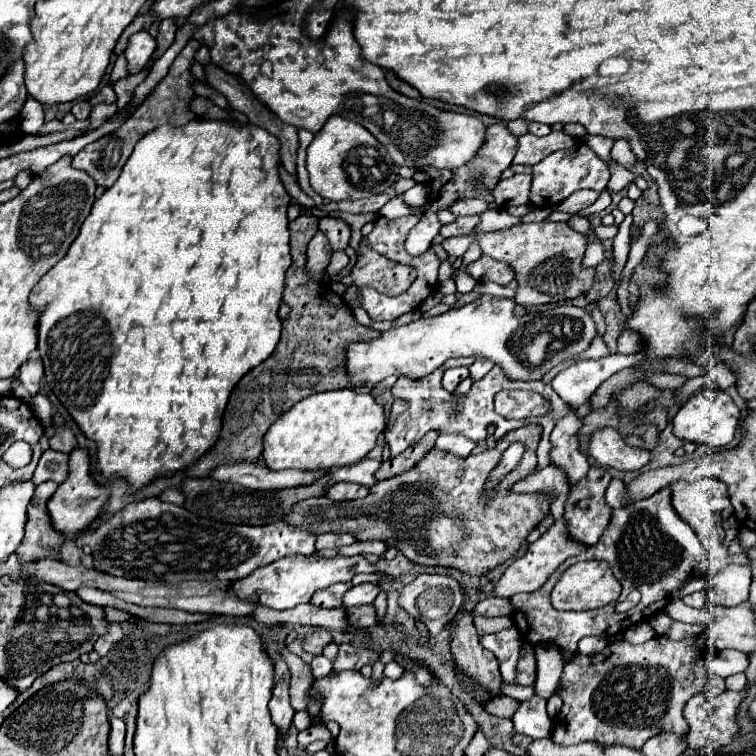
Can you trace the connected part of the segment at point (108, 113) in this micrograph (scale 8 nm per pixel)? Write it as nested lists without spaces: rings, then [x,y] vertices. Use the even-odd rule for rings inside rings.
[[[105,103],[95,105],[95,107],[91,109],[91,115],[89,115],[91,127],[97,129],[97,127],[103,125],[107,119],[111,119],[111,117],[115,115],[115,111],[117,111],[117,105],[115,105],[115,103],[113,103],[113,105],[105,105]]]

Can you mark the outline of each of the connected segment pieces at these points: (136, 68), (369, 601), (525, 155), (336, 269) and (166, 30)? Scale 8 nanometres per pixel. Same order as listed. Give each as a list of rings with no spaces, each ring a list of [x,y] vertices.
[[[147,31],[135,33],[129,39],[129,45],[127,45],[125,53],[123,53],[125,59],[127,59],[127,71],[129,71],[129,75],[139,73],[147,65],[147,61],[149,61],[149,57],[151,57],[153,51],[155,51],[155,39]]]
[[[363,583],[363,585],[355,585],[353,589],[349,589],[343,597],[343,605],[345,607],[355,607],[355,605],[373,605],[375,597],[379,593],[379,587],[373,583]]]
[[[551,131],[545,137],[535,137],[531,133],[525,133],[519,137],[519,147],[517,147],[517,155],[515,155],[513,163],[535,165],[541,159],[545,159],[547,155],[551,155],[559,149],[567,149],[571,145],[573,145],[573,139],[569,135],[565,135],[563,131]]]
[[[344,250],[333,252],[327,267],[327,274],[330,277],[338,276],[339,272],[348,265],[349,261],[350,259]]]
[[[163,19],[155,39],[157,39],[157,51],[153,53],[151,59],[157,59],[159,55],[163,55],[163,51],[175,41],[175,19]]]

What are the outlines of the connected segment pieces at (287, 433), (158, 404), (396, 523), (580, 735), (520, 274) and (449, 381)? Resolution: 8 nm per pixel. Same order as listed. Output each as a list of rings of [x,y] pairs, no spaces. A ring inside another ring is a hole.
[[[351,389],[309,395],[309,399],[295,403],[281,419],[277,419],[277,423],[273,423],[273,427],[269,427],[263,443],[263,461],[273,471],[313,471],[353,465],[375,447],[383,429],[383,407],[379,407],[371,395],[359,395]]]
[[[195,119],[185,127],[157,127],[135,145],[117,183],[93,203],[93,209],[67,255],[43,275],[29,295],[31,309],[43,309],[37,317],[37,349],[45,365],[47,385],[69,411],[83,435],[97,445],[97,471],[107,479],[123,477],[129,483],[129,493],[141,491],[157,477],[171,477],[185,471],[217,443],[223,411],[233,387],[249,369],[269,357],[279,341],[281,319],[277,309],[285,287],[285,271],[291,265],[287,229],[287,205],[291,197],[277,173],[277,163],[281,163],[277,149],[277,139],[257,125]]]
[[[525,425],[519,429],[513,429],[509,433],[505,433],[499,441],[497,447],[493,449],[485,449],[479,455],[469,455],[469,457],[455,457],[453,453],[445,453],[445,451],[437,451],[437,447],[433,447],[433,451],[429,451],[429,455],[425,455],[425,459],[421,459],[421,463],[417,463],[417,467],[411,467],[409,471],[395,475],[393,479],[385,479],[385,481],[377,481],[371,489],[369,495],[365,499],[355,499],[355,501],[341,501],[341,503],[333,503],[327,497],[311,497],[305,501],[299,501],[291,513],[285,515],[287,523],[293,523],[297,527],[307,527],[311,529],[315,535],[321,533],[351,533],[357,541],[385,541],[391,547],[397,547],[409,561],[419,563],[419,565],[433,565],[433,567],[453,567],[461,573],[467,575],[485,575],[487,571],[495,569],[497,565],[505,563],[509,557],[513,557],[517,553],[517,549],[521,547],[521,543],[525,541],[525,537],[537,527],[537,523],[541,519],[545,519],[547,515],[551,515],[551,497],[543,495],[543,493],[511,493],[511,485],[525,479],[527,475],[537,471],[537,445],[541,439],[541,427],[539,425]],[[511,443],[523,443],[525,445],[525,453],[523,459],[519,461],[519,465],[505,475],[499,485],[497,485],[497,499],[489,501],[489,505],[481,505],[481,493],[485,489],[485,483],[489,479],[489,473],[497,467],[497,463],[501,461],[503,451],[511,445]]]
[[[695,635],[679,641],[671,641],[667,637],[653,637],[643,645],[631,645],[629,641],[621,639],[603,649],[603,653],[585,657],[575,655],[573,661],[569,661],[563,669],[561,683],[559,683],[559,695],[563,699],[563,709],[555,723],[555,733],[551,733],[551,739],[559,745],[577,745],[585,741],[597,741],[601,745],[625,745],[633,747],[635,751],[641,751],[643,743],[659,733],[687,733],[687,721],[683,717],[683,707],[689,697],[695,693],[705,691],[707,681],[715,677],[715,683],[719,683],[717,675],[707,667],[709,657],[713,655],[713,639],[709,635]]]
[[[521,223],[511,229],[491,231],[481,235],[465,235],[465,237],[451,237],[441,243],[449,257],[463,257],[471,241],[477,241],[485,255],[491,255],[499,261],[505,261],[515,271],[515,279],[519,283],[515,301],[523,307],[537,307],[547,303],[561,303],[583,295],[591,283],[595,269],[583,269],[581,259],[587,247],[587,237],[573,231],[567,223]]]
[[[455,367],[455,369],[447,369],[445,375],[443,375],[443,387],[445,391],[453,393],[457,389],[457,385],[469,375],[469,369],[467,367]]]

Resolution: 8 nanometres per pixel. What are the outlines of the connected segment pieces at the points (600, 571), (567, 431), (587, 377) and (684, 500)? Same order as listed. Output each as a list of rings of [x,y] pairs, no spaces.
[[[589,561],[585,567],[583,567],[583,563],[571,565],[559,577],[559,581],[555,583],[555,587],[551,591],[551,603],[555,609],[583,611],[583,609],[597,609],[607,603],[613,603],[613,601],[617,601],[619,595],[621,595],[621,583],[615,579],[609,565],[605,561]]]
[[[575,409],[569,411],[563,419],[555,423],[555,429],[551,433],[551,463],[565,469],[571,483],[577,483],[585,477],[589,471],[589,461],[583,453],[579,453],[579,429],[583,425],[583,419],[577,417]]]
[[[609,355],[609,357],[601,357],[601,359],[585,359],[579,357],[577,363],[565,367],[563,371],[559,371],[555,375],[555,379],[551,381],[555,393],[569,403],[571,407],[579,407],[583,405],[589,395],[595,393],[595,389],[607,381],[613,373],[627,369],[627,367],[639,367],[649,363],[647,355]]]
[[[707,477],[701,481],[691,481],[691,483],[675,481],[675,483],[671,483],[671,491],[673,491],[673,507],[699,537],[699,543],[707,551],[707,559],[725,559],[727,547],[723,545],[723,538],[716,528],[716,515],[720,516],[723,509],[729,507],[729,493],[727,493],[725,483],[719,479],[713,479],[713,477]]]

